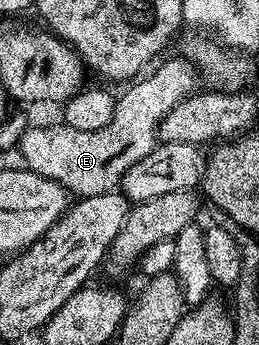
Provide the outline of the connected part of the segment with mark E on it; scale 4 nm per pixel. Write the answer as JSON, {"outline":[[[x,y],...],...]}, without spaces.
{"outline":[[[188,57],[168,58],[154,74],[146,73],[124,87],[125,95],[122,93],[118,97],[111,124],[107,124],[107,128],[99,128],[99,132],[78,132],[64,124],[30,125],[22,132],[19,143],[21,158],[25,161],[22,163],[28,169],[39,172],[39,176],[55,180],[77,198],[117,190],[124,183],[127,168],[131,168],[131,164],[139,164],[143,156],[159,145],[157,130],[167,112],[198,89],[199,75],[192,61]]]}

